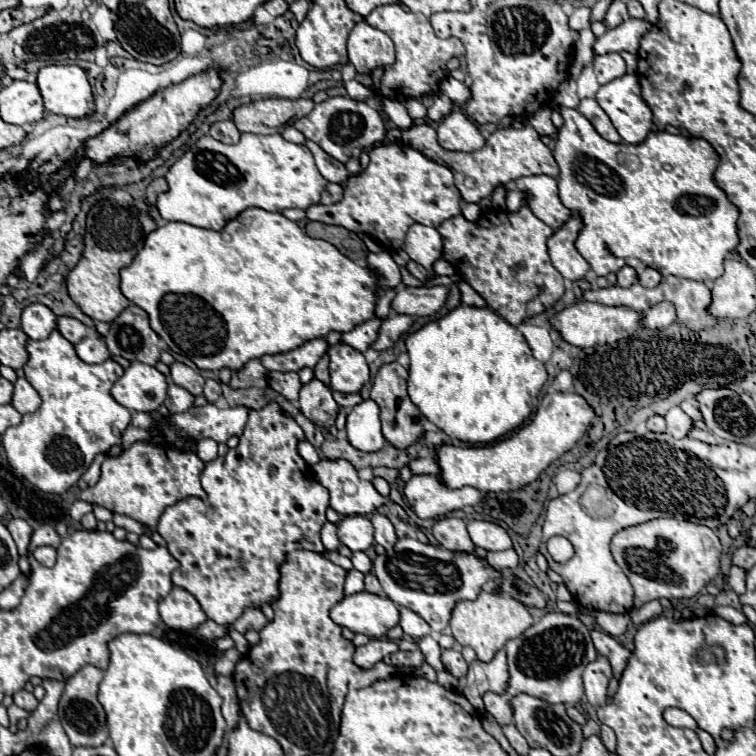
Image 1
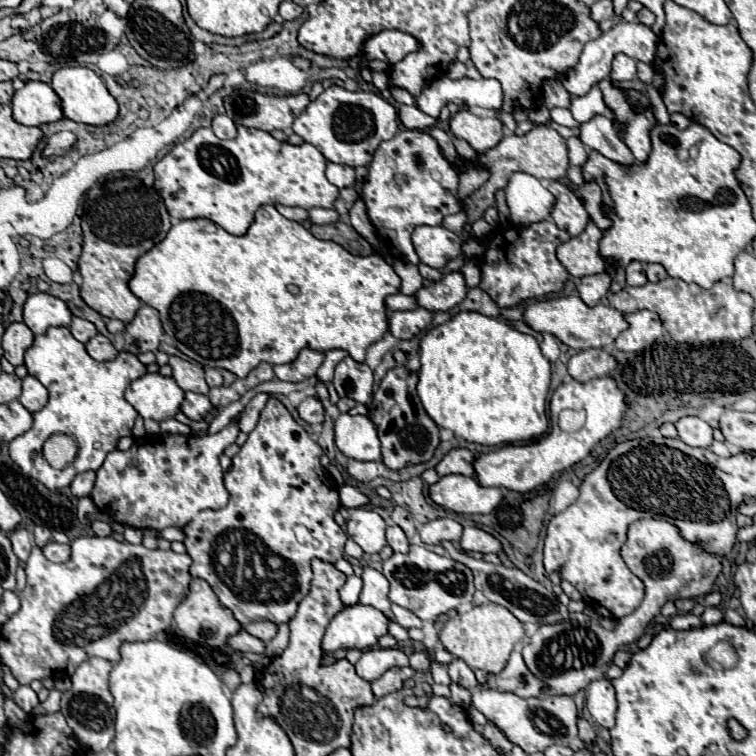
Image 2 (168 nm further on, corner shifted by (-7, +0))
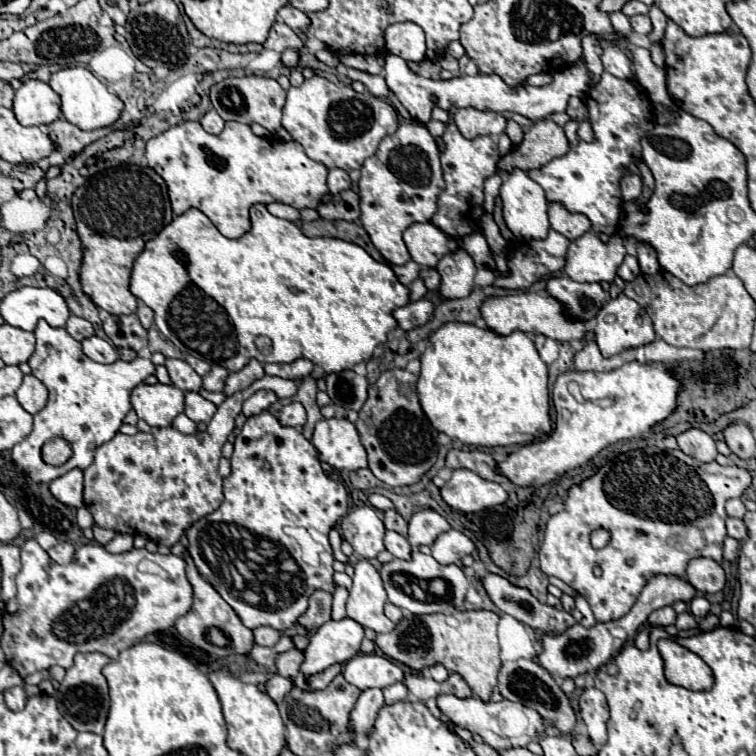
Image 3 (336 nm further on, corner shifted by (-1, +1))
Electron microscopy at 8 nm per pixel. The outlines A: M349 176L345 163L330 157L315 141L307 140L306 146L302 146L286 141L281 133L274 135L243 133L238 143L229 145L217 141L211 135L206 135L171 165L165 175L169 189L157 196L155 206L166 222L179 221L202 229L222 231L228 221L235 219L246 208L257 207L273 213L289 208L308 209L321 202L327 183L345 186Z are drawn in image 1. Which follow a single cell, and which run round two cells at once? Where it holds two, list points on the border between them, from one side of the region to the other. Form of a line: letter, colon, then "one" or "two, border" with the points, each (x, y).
A: two, border (307, 146), (314, 159), (315, 167), (328, 182)

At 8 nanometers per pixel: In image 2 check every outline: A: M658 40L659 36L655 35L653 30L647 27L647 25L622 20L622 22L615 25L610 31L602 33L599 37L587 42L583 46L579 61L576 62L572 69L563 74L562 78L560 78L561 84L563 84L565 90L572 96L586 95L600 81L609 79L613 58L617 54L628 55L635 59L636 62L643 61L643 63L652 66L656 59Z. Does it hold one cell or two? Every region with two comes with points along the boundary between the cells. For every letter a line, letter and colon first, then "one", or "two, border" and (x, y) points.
A: one

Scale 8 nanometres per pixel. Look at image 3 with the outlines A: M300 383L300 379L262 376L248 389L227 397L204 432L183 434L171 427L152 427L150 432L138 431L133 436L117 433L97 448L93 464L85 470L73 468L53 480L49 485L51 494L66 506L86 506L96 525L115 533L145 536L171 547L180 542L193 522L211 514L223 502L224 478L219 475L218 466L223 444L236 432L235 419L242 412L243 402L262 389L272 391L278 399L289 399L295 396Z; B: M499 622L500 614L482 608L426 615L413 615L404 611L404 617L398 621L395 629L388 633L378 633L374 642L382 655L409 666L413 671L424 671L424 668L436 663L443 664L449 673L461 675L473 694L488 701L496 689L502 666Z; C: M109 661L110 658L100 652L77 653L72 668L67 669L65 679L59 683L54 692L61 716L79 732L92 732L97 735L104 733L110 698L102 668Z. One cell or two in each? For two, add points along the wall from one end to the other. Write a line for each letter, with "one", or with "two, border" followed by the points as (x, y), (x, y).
A: two, border (82, 471), (83, 488), (84, 505)
B: one
C: one

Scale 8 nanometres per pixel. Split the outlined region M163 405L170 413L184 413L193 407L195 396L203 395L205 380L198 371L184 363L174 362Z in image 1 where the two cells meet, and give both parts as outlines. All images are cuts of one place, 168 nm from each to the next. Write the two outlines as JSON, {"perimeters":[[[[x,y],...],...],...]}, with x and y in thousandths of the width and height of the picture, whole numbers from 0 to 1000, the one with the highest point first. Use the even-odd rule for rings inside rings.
{"perimeters":[[[[230,479],[225,485],[225,503],[237,512],[242,512],[255,524],[269,522],[271,503],[262,491],[243,480]]],[[[224,501],[221,525],[216,536],[221,538],[225,546],[243,546],[255,538],[257,526],[258,524],[249,520],[246,515],[237,512]]]]}

